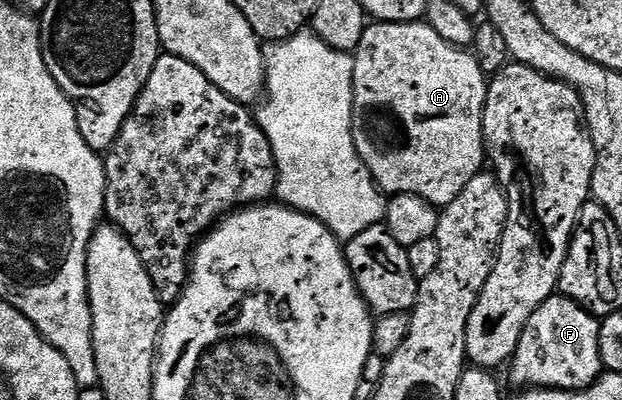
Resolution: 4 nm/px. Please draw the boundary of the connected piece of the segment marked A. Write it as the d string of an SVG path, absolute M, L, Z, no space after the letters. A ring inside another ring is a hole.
M373 21L368 24L363 33L363 41L357 47L353 55L353 97L355 100L355 111L358 116L365 115L365 139L360 140L359 150L361 160L369 167L369 172L373 175L373 180L381 188L386 196L394 195L418 195L432 203L434 207L443 209L459 193L463 193L463 185L471 181L471 177L482 174L483 168L487 163L487 152L485 149L485 130L483 129L483 117L485 116L485 98L489 92L489 83L483 69L477 64L477 57L468 50L452 47L435 29L431 29L428 23L418 21L416 23L383 23ZM393 119L393 127L397 130L397 135L401 140L392 147L387 140L381 136L381 123L389 123Z

